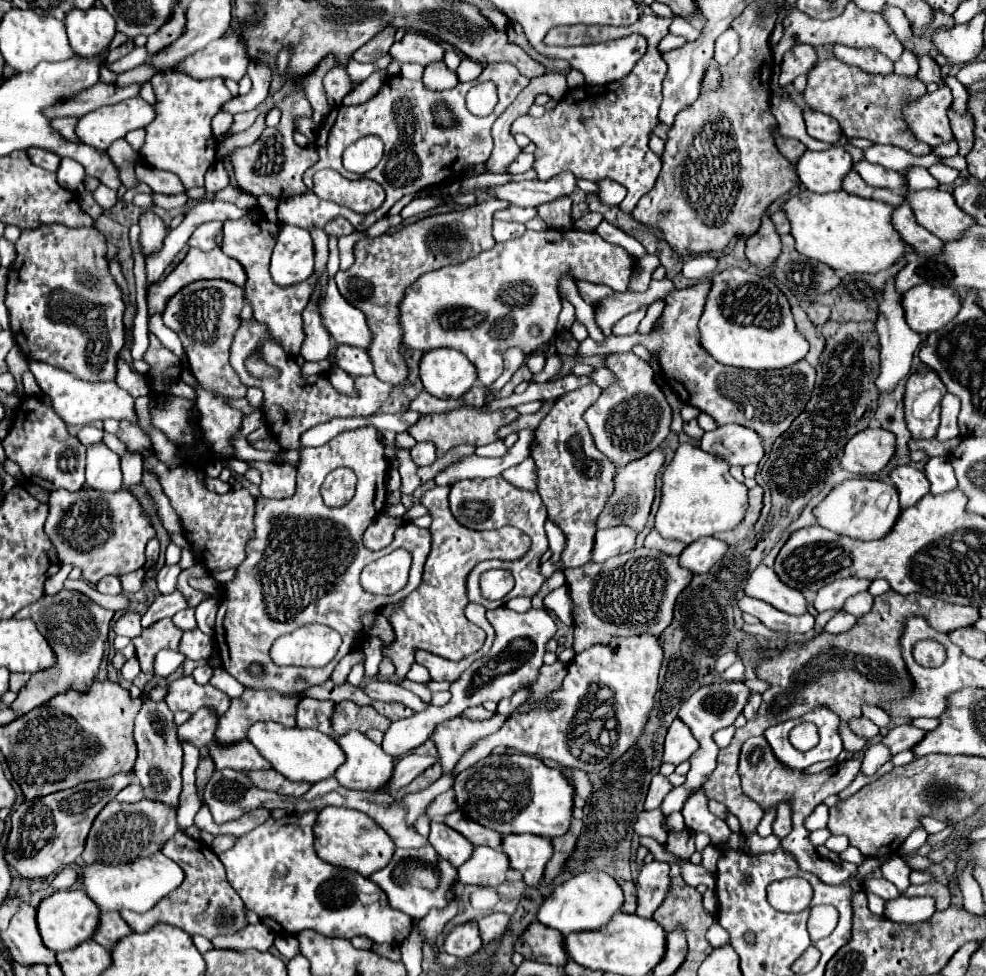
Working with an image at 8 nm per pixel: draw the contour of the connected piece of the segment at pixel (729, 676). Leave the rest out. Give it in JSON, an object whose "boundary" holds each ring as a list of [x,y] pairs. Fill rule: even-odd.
{"boundary":[[[741,661],[733,663],[721,675],[724,681],[744,681],[745,667]]]}

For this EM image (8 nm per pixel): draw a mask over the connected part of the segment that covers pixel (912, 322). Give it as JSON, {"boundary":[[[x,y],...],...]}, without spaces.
{"boundary":[[[917,285],[903,293],[903,311],[907,325],[917,333],[933,333],[945,327],[959,313],[961,299],[951,287]]]}

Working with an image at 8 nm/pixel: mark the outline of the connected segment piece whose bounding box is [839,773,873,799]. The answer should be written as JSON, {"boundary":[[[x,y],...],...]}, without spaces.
{"boundary":[[[859,773],[855,779],[853,779],[853,783],[849,785],[849,787],[845,787],[841,793],[839,793],[839,799],[847,799],[847,797],[851,797],[851,795],[855,795],[857,791],[861,791],[865,785],[869,785],[873,781],[873,777],[867,777],[867,775],[863,775],[863,773]]]}

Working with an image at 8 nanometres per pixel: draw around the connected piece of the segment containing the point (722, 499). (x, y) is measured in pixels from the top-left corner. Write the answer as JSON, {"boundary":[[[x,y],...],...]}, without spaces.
{"boundary":[[[681,443],[673,461],[663,471],[661,505],[655,515],[655,529],[667,539],[679,539],[689,545],[699,537],[733,529],[743,519],[745,509],[747,487],[729,475],[729,465],[711,453]]]}

